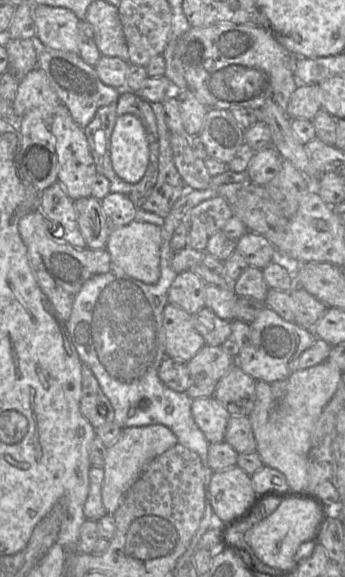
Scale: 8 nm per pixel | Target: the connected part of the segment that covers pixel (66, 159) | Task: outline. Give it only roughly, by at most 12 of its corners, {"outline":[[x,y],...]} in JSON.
{"outline":[[62,103],[49,127],[58,182],[90,197],[99,173],[84,128]]}

